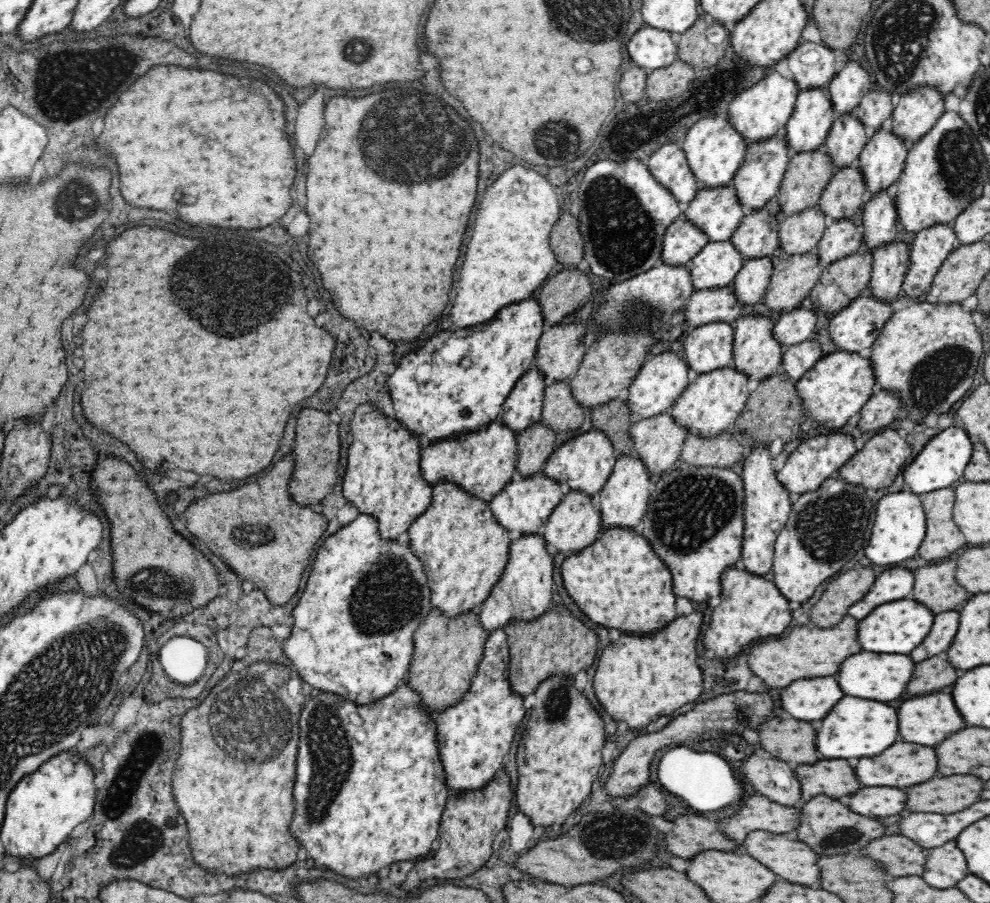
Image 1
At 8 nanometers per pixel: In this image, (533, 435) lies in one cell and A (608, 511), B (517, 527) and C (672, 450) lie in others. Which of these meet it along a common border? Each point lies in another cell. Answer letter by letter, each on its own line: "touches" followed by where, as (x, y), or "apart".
A: apart
B: touches (528, 476)
C: apart

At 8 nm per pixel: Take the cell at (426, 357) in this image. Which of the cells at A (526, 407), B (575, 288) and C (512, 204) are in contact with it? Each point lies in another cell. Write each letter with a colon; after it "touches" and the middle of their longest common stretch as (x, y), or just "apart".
A: touches (511, 391)
B: touches (540, 310)
C: touches (496, 314)

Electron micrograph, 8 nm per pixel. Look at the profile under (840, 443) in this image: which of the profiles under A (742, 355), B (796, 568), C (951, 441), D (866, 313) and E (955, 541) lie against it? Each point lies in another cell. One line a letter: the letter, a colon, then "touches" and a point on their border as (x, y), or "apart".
A: apart
B: touches (814, 490)
C: apart
D: apart
E: apart

